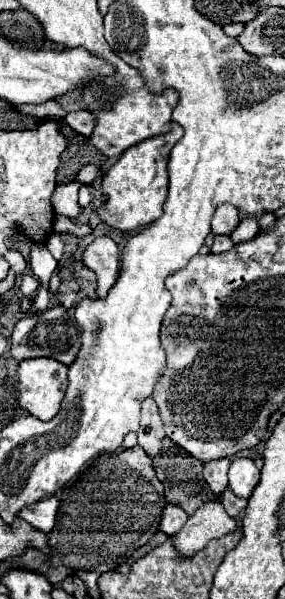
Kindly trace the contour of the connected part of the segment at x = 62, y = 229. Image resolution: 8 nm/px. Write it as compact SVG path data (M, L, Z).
M56 215L53 222L53 233L70 234L76 237L84 237L92 231L89 224L77 225L70 219L62 215Z

